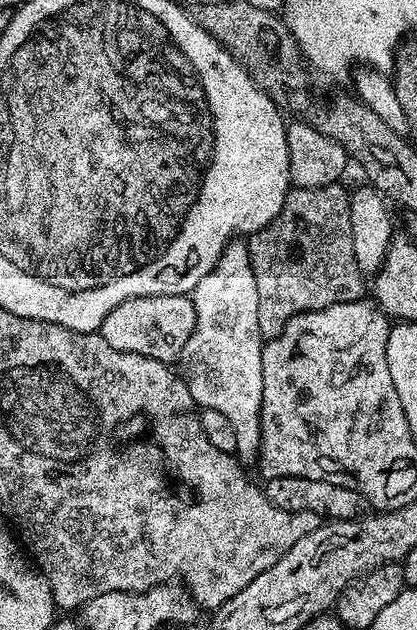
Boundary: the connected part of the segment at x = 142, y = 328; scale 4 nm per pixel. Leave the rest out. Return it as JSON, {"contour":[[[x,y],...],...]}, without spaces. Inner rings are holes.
{"contour":[[[157,295],[156,297],[132,297],[108,317],[104,317],[100,332],[113,348],[124,353],[142,354],[162,364],[173,364],[181,356],[188,337],[196,325],[196,309],[190,295]]]}

